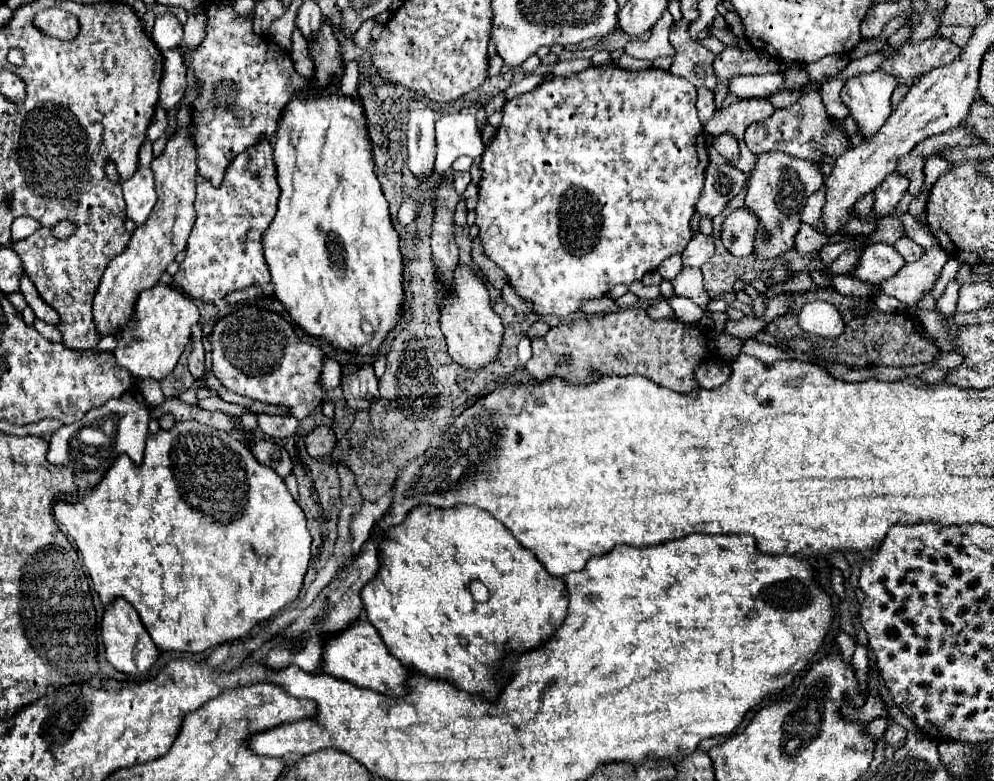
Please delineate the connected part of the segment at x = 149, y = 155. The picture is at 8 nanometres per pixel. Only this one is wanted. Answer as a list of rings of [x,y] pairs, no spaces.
[[[146,139],[141,146],[139,153],[139,164],[141,166],[149,167],[153,160],[153,145],[152,143]]]

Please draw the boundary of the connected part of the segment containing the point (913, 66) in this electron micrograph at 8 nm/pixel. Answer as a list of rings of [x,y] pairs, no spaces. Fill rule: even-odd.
[[[942,36],[928,38],[920,44],[900,42],[898,48],[900,48],[898,54],[894,54],[890,60],[886,60],[880,70],[896,74],[900,84],[904,84],[908,80],[916,80],[916,78],[924,76],[928,70],[952,62],[952,58],[956,58],[956,54],[960,54],[960,48],[952,42],[946,42],[946,38],[942,38]]]

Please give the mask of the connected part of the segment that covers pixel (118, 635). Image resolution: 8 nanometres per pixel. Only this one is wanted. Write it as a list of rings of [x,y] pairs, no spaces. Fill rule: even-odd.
[[[114,600],[110,606],[106,606],[104,618],[102,618],[102,638],[106,646],[106,656],[108,662],[118,670],[128,676],[146,676],[154,668],[160,652],[156,644],[152,642],[150,634],[144,630],[144,624],[140,622],[140,616],[136,610],[124,602],[124,600]]]

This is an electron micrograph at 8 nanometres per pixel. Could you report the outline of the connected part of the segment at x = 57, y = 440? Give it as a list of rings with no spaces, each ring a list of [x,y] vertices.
[[[132,390],[124,394],[124,398],[108,400],[104,406],[88,410],[82,420],[76,420],[68,426],[60,426],[48,442],[46,458],[54,466],[68,466],[74,476],[90,490],[104,478],[104,474],[120,454],[128,454],[134,464],[142,464],[144,446],[148,438],[148,422],[150,418],[148,408],[144,404],[144,396],[138,390]]]

